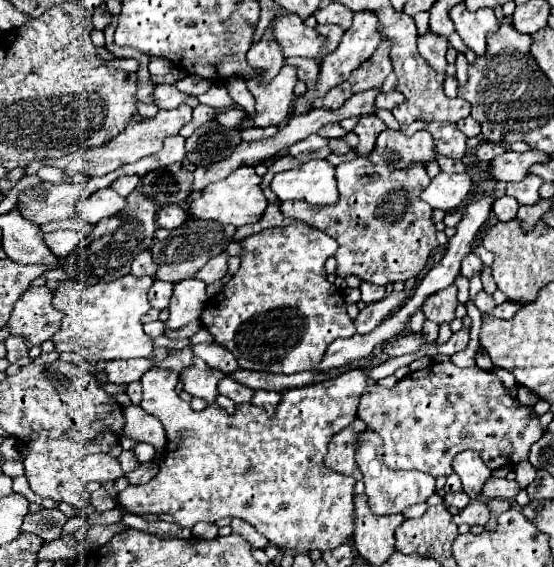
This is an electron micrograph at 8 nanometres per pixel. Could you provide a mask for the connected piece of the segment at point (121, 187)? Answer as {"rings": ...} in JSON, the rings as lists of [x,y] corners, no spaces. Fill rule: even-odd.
{"rings":[[[120,176],[116,182],[112,182],[112,190],[116,190],[120,196],[128,196],[140,182],[140,176]]]}

